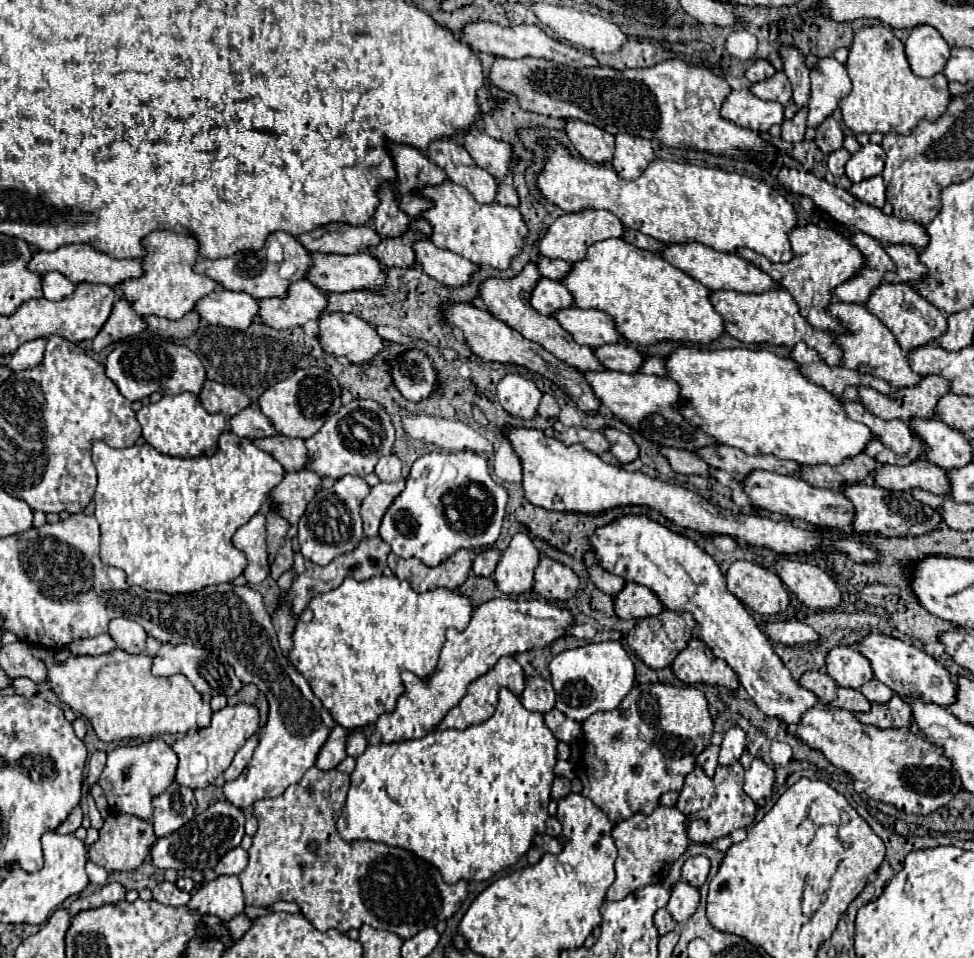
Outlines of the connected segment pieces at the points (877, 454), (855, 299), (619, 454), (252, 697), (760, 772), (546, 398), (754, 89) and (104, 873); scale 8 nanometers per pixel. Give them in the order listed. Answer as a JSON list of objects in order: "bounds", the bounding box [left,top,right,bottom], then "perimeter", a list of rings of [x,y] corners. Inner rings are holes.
[{"bounds":[842,402,928,464],"perimeter":[[[842,402],[842,404],[852,420],[858,420],[872,430],[874,442],[868,444],[866,454],[876,458],[880,464],[912,464],[928,454],[928,444],[924,444],[924,440],[920,440],[920,436],[912,432],[910,424],[902,420],[882,420],[880,416],[870,414],[860,402]],[[904,452],[908,454],[908,458],[896,460],[894,454]]]},{"bounds":[834,232,896,304],"perimeter":[[[856,232],[852,236],[852,244],[864,254],[866,264],[858,276],[840,284],[834,294],[846,304],[866,304],[868,296],[872,296],[872,292],[882,284],[884,274],[892,272],[896,266],[892,264],[892,258],[886,254],[884,246],[872,236]]]},{"bounds":[604,428,638,464],"perimeter":[[[606,428],[604,436],[610,440],[610,444],[612,444],[610,452],[620,464],[630,464],[638,458],[638,446],[628,434],[624,434],[616,428]]]},{"bounds":[228,684,258,706],"perimeter":[[[246,684],[246,686],[242,686],[242,690],[236,694],[236,696],[232,696],[232,698],[228,698],[228,704],[232,706],[232,704],[238,704],[238,702],[246,702],[246,704],[256,704],[256,698],[258,698],[258,688],[256,688],[256,684]]]},{"bounds":[744,758,774,800],"perimeter":[[[754,758],[752,766],[746,770],[744,792],[752,800],[760,800],[772,794],[772,786],[774,786],[774,768],[764,764],[760,758]]]},{"bounds":[538,394,560,418],"perimeter":[[[544,394],[542,400],[540,400],[540,408],[538,408],[538,414],[544,416],[544,418],[556,418],[560,414],[560,408],[556,404],[556,400],[550,396],[550,394]]]},{"bounds":[750,72,792,104],"perimeter":[[[776,72],[772,78],[752,84],[750,92],[760,100],[774,100],[780,104],[786,104],[792,98],[792,88],[784,72]]]},{"bounds":[86,860,108,886],"perimeter":[[[88,860],[88,864],[86,864],[86,874],[88,874],[90,882],[92,882],[92,884],[98,884],[98,886],[104,886],[106,880],[108,880],[108,870],[106,870],[104,866],[100,866],[100,864],[90,862],[90,860]]]}]

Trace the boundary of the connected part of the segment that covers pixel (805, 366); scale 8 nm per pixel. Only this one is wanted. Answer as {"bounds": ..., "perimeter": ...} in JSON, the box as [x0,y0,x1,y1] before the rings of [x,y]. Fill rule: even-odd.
{"bounds":[792,342,892,396],"perimeter":[[[800,342],[792,348],[792,358],[800,364],[800,368],[808,380],[824,386],[834,396],[840,396],[846,386],[862,386],[862,384],[876,388],[882,394],[892,392],[892,386],[886,380],[878,380],[876,376],[870,376],[870,374],[862,376],[860,372],[844,368],[844,366],[828,366],[820,358],[820,354],[814,348],[808,348],[804,342]]]}

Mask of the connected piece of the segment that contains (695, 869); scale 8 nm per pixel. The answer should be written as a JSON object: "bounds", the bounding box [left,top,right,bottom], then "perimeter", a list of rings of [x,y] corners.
{"bounds":[682,856,710,888],"perimeter":[[[692,856],[682,866],[682,880],[700,888],[710,872],[710,860],[706,856]]]}

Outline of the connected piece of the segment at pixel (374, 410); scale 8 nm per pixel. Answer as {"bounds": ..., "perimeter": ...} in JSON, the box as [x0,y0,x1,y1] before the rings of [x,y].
{"bounds":[306,400,396,480],"perimeter":[[[352,400],[350,404],[342,406],[334,416],[330,416],[320,432],[306,440],[310,456],[308,468],[322,478],[332,476],[338,480],[346,474],[364,478],[366,474],[374,472],[374,466],[380,460],[380,456],[392,452],[396,438],[394,434],[394,424],[380,404],[372,400]]]}

